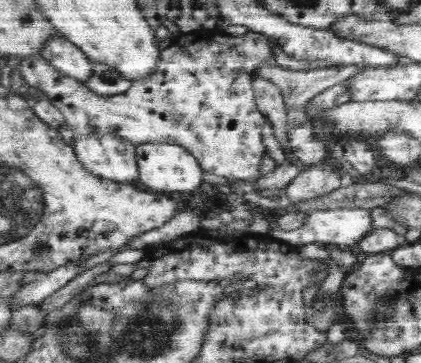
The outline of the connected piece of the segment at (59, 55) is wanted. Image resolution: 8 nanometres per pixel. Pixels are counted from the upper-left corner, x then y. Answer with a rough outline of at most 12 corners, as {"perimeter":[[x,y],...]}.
{"perimeter":[[67,39],[49,41],[40,56],[85,84],[93,61]]}

